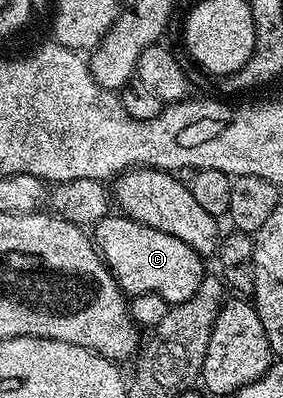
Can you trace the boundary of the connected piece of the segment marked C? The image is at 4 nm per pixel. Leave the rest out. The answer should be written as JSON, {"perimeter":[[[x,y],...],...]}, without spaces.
{"perimeter":[[[109,213],[96,223],[94,242],[116,284],[128,297],[154,293],[169,305],[180,303],[194,294],[206,274],[205,260],[186,241],[178,241],[178,237],[162,233],[162,229],[150,229],[150,225],[142,225],[126,215]]]}

